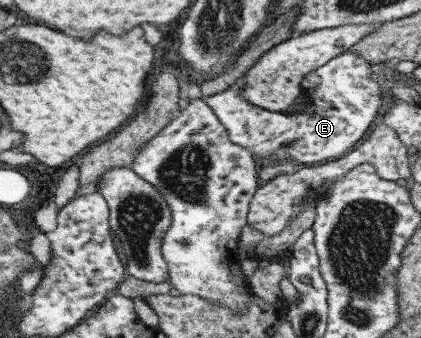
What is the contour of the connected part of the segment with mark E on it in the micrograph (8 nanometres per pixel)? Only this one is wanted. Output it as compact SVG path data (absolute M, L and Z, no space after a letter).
M351 51L339 54L302 79L300 93L311 100L311 105L296 112L271 112L249 104L243 98L243 79L222 93L207 96L204 101L225 126L229 139L248 149L257 161L280 163L291 159L318 165L353 151L385 111L381 87L377 79L370 78L371 67L373 64L361 55Z

